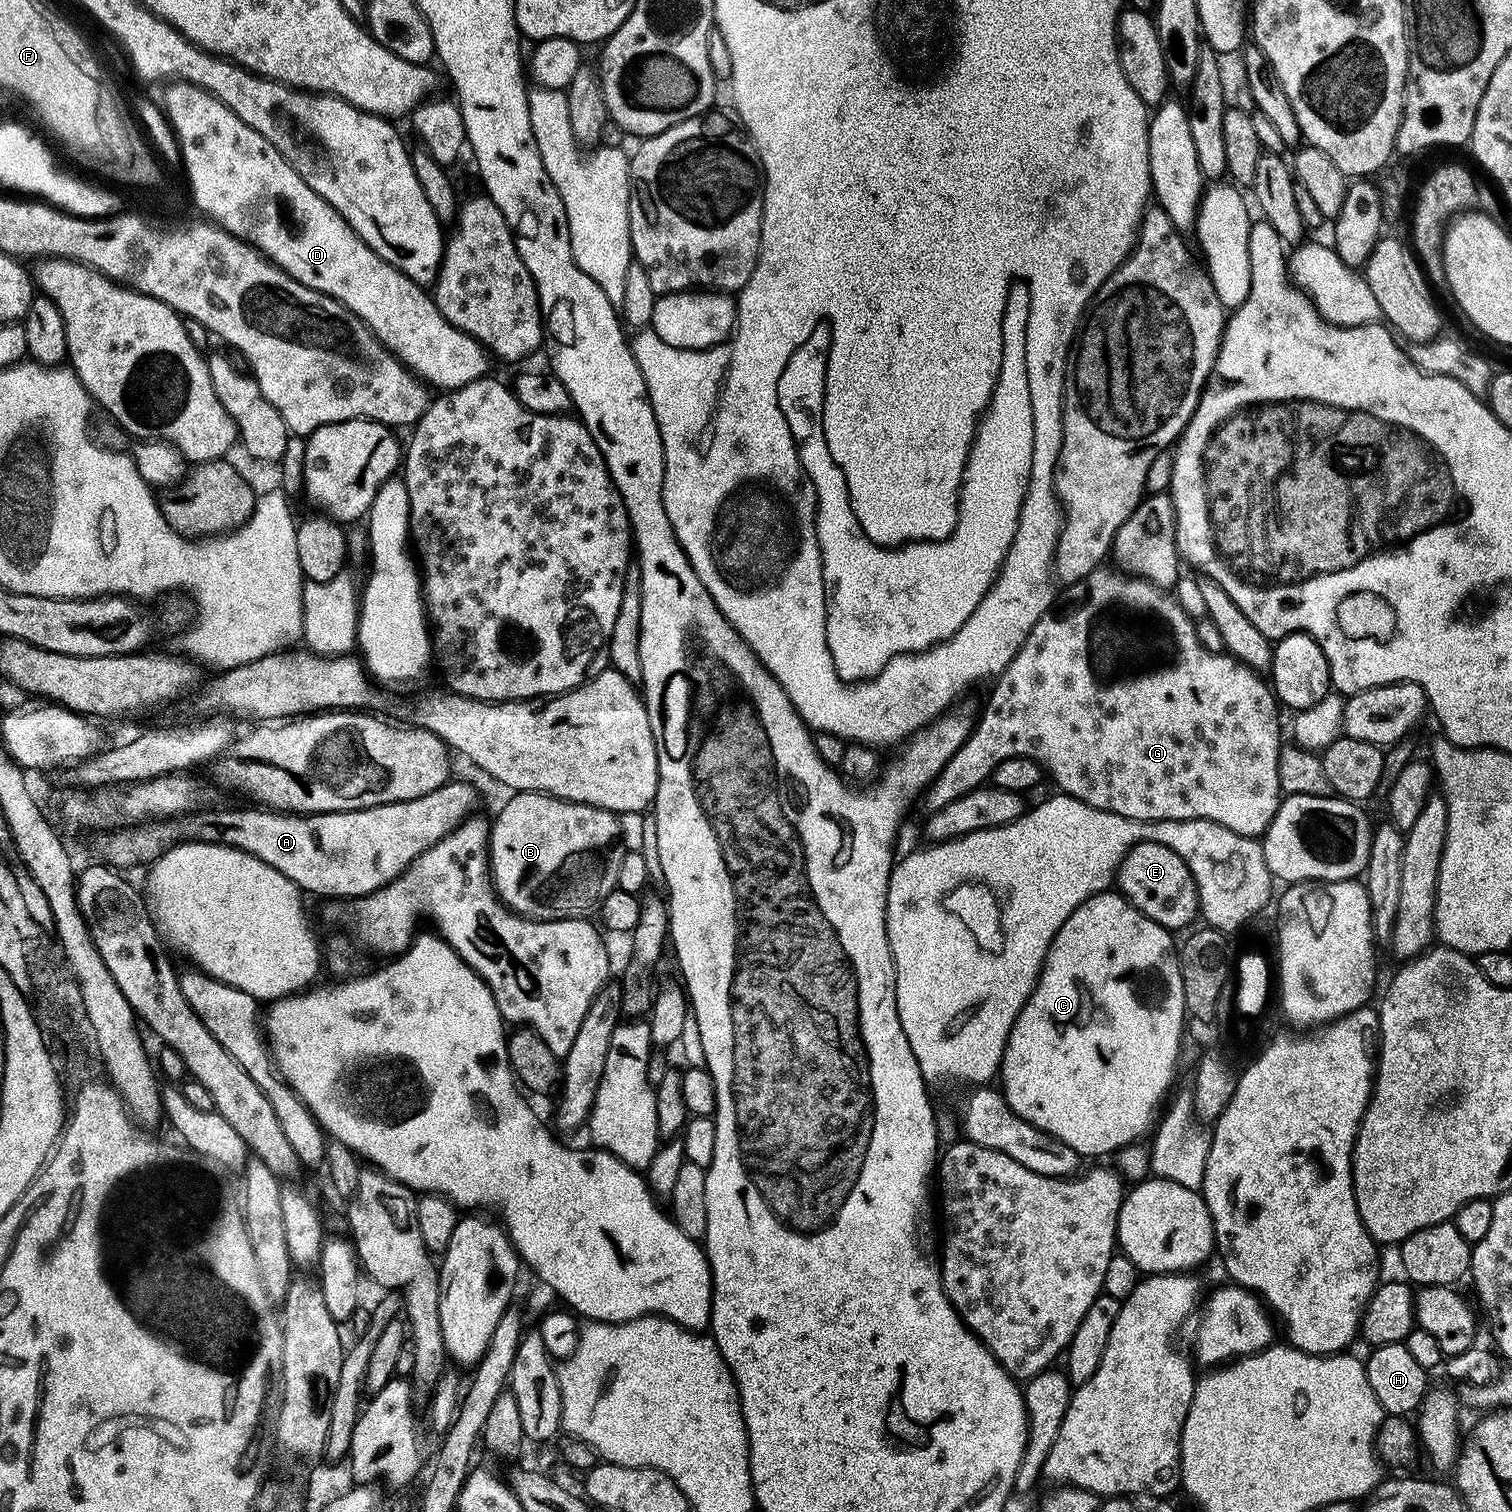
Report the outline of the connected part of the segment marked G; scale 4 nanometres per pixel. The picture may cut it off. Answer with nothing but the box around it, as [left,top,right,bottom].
[922,566,1282,837]

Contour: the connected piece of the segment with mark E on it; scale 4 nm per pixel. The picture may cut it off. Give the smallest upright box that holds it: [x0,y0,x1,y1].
[1115,840,1200,929]

